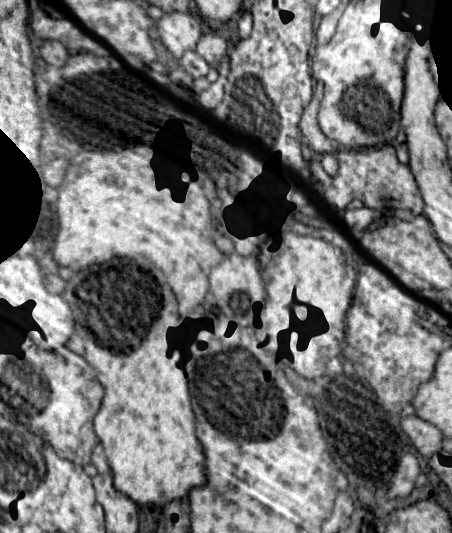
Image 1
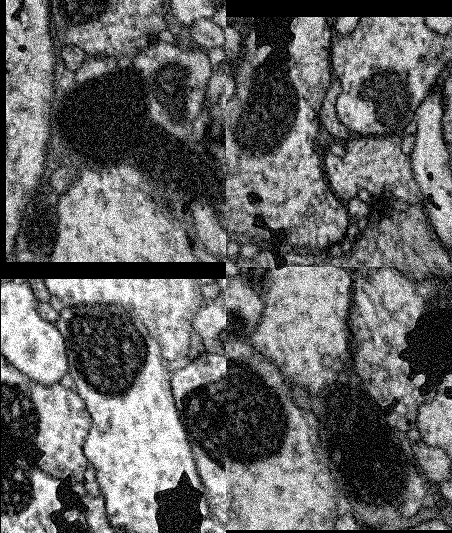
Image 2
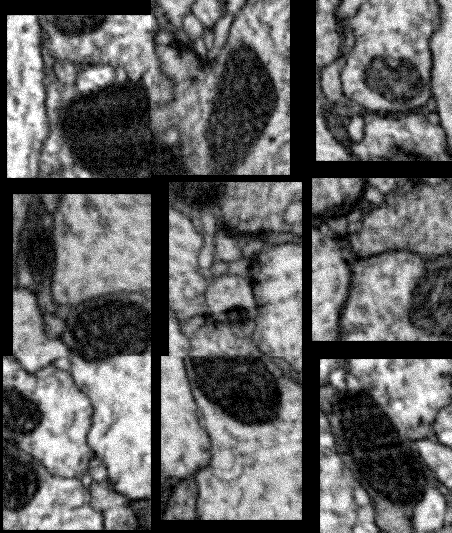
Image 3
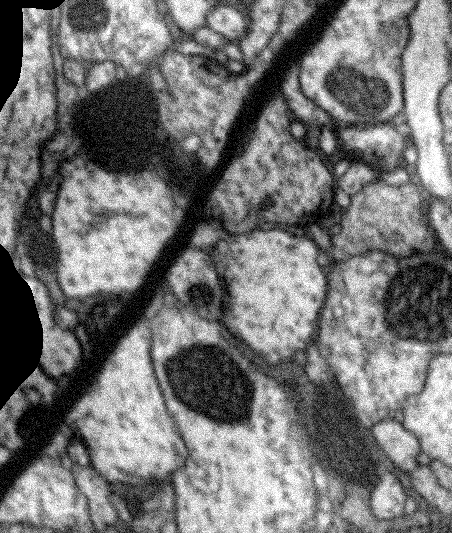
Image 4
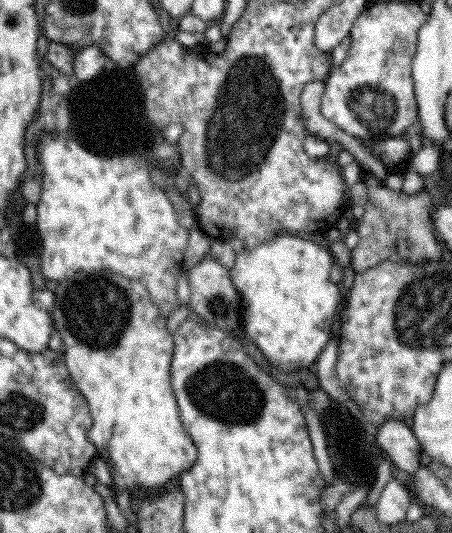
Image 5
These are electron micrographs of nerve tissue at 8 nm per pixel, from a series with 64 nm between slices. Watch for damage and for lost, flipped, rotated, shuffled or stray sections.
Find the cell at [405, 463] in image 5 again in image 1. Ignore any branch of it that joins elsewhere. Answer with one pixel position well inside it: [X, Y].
[426, 437]

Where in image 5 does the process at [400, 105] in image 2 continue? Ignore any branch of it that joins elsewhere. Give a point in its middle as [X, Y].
[378, 73]

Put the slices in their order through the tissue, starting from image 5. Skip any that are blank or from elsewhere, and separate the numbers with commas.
5, 4, 3, 1, 2

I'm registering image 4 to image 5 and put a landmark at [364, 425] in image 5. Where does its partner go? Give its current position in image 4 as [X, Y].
[353, 416]

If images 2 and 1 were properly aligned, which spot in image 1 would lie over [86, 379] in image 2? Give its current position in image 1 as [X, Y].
[97, 346]

